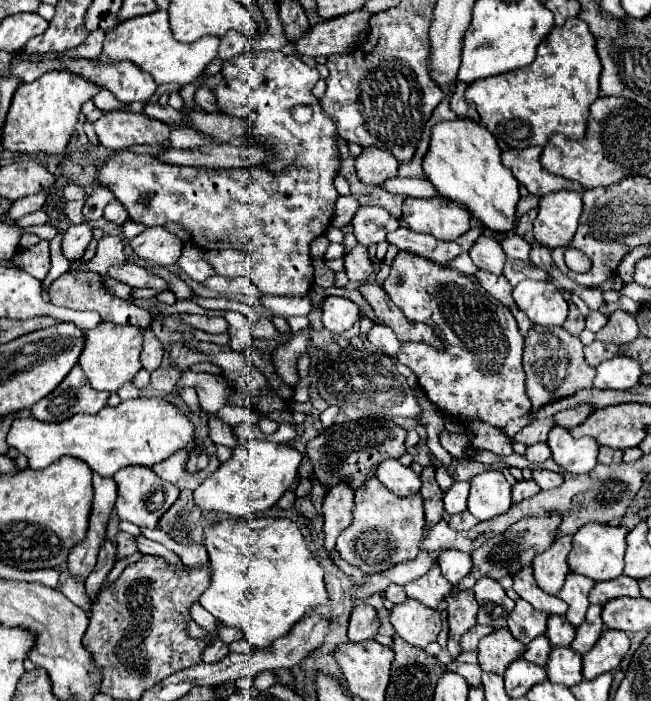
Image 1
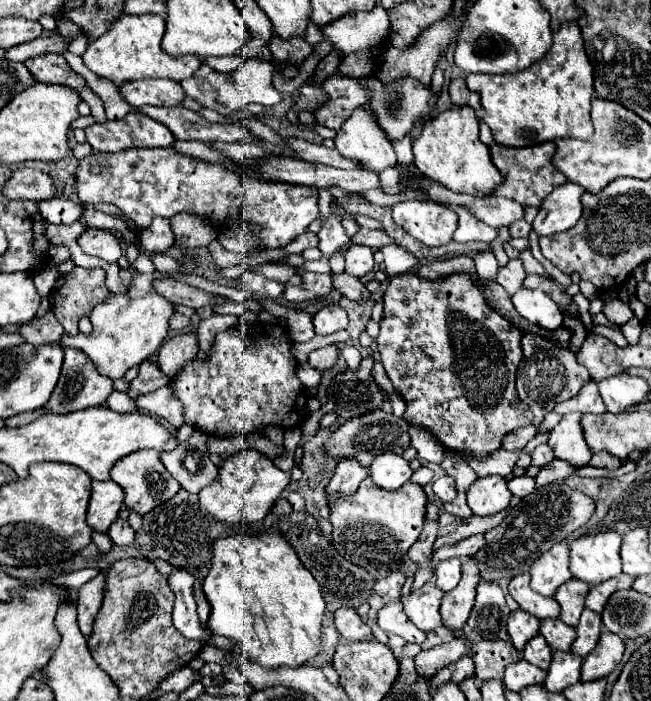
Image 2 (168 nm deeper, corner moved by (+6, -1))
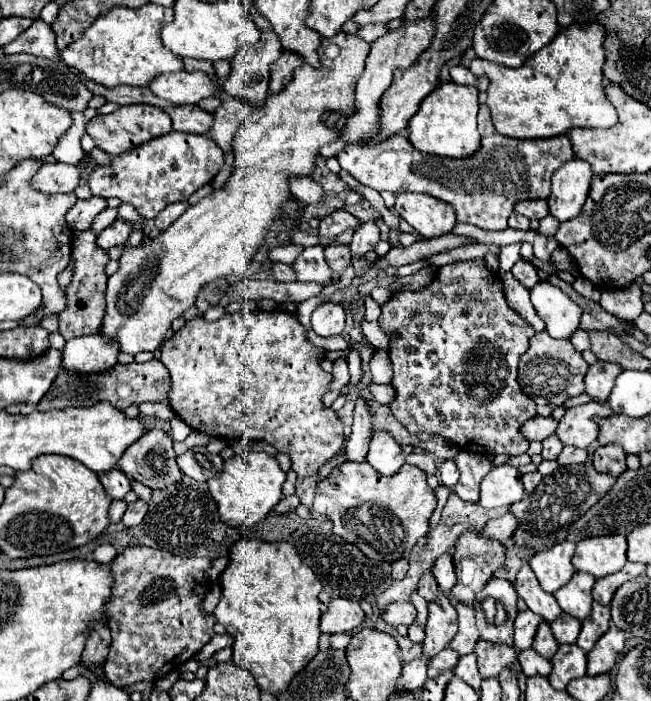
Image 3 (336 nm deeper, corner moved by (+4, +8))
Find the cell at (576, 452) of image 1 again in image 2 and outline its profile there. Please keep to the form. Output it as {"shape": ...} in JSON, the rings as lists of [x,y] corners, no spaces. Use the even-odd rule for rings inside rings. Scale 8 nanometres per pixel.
{"shape":[[[582,412],[566,414],[550,432],[548,446],[554,450],[556,458],[568,460],[578,468],[588,466],[592,452],[582,436]]]}

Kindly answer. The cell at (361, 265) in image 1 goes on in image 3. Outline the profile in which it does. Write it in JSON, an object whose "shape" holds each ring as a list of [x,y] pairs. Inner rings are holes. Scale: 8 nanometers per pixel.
{"shape":[[[364,223],[360,225],[360,231],[354,233],[354,239],[350,243],[350,249],[356,257],[364,257],[368,251],[372,251],[380,241],[378,227],[374,223]]]}

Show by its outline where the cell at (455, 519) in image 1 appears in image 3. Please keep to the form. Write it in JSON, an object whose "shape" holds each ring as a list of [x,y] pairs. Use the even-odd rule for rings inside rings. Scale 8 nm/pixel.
{"shape":[[[460,451],[452,461],[460,469],[460,481],[452,487],[452,491],[460,499],[476,503],[480,493],[480,481],[494,467],[492,461],[486,455],[476,455],[472,451]]]}

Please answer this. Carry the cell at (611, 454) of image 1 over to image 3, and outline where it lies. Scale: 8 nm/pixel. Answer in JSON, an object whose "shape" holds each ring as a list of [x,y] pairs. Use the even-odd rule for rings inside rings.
{"shape":[[[604,445],[594,451],[594,467],[600,473],[608,473],[612,477],[618,477],[622,471],[626,471],[626,455],[620,445]]]}

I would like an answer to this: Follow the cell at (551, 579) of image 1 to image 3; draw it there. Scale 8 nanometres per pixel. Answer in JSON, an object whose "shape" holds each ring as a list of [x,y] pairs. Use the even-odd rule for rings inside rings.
{"shape":[[[570,541],[556,543],[554,547],[536,553],[530,559],[530,567],[536,573],[542,589],[546,593],[558,591],[562,585],[568,583],[568,579],[574,575],[574,565],[570,563],[574,555],[576,545]]]}

